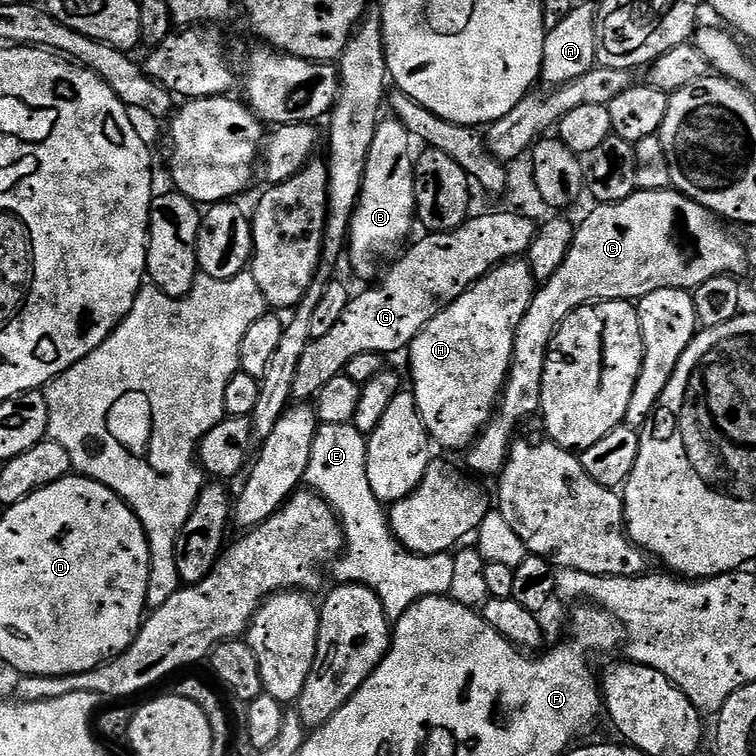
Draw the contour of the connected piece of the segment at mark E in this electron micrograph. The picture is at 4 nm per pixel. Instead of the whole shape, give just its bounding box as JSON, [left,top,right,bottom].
[304,423,455,622]

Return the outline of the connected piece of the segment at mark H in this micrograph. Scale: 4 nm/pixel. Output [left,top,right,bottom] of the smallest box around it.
[407,258,538,450]

